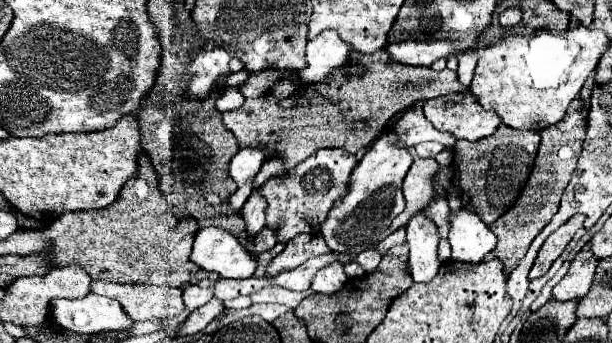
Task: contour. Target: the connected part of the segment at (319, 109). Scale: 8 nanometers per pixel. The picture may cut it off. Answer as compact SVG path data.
M385 49L371 55L357 53L357 63L365 69L363 77L345 77L343 71L335 71L327 83L303 85L283 101L275 99L271 93L265 93L259 99L245 99L239 109L223 113L223 123L231 133L235 133L241 149L261 145L269 149L269 157L283 153L287 165L295 167L313 151L323 147L341 147L355 155L359 149L369 147L389 119L407 105L421 99L435 99L451 91L469 89L459 83L457 71L451 69L437 73L431 67L391 65Z

